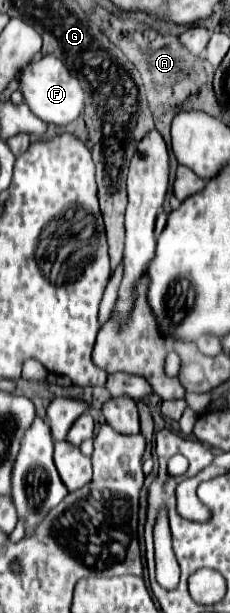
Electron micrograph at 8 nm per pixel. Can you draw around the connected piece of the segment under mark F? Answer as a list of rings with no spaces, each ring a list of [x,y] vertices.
[[[45,55],[39,61],[27,63],[27,67],[23,67],[23,71],[19,75],[19,87],[21,87],[23,99],[29,105],[29,109],[45,123],[63,127],[63,125],[69,125],[73,119],[77,119],[79,113],[83,111],[85,93],[77,81],[77,77],[73,77],[69,73],[69,69],[65,67],[65,63],[61,63],[53,55]]]

